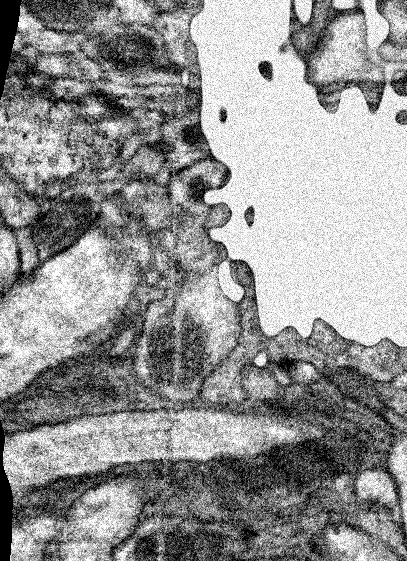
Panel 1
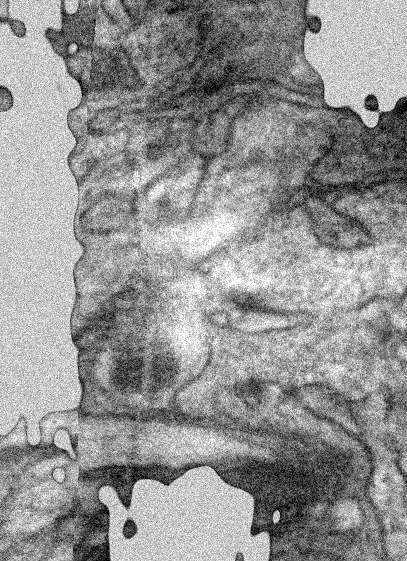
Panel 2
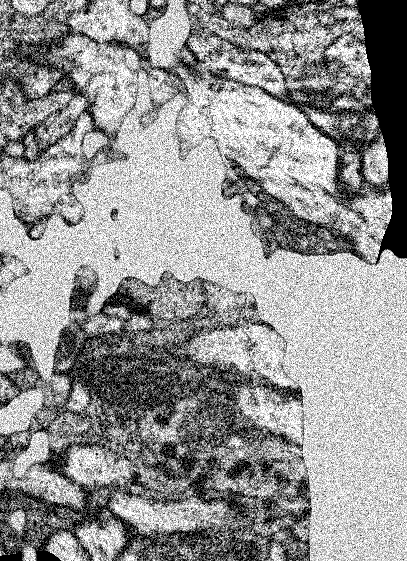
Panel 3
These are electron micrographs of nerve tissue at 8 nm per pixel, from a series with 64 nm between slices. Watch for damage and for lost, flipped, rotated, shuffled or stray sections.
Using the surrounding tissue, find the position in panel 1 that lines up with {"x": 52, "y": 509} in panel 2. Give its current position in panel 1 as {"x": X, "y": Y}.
{"x": 107, "y": 538}

